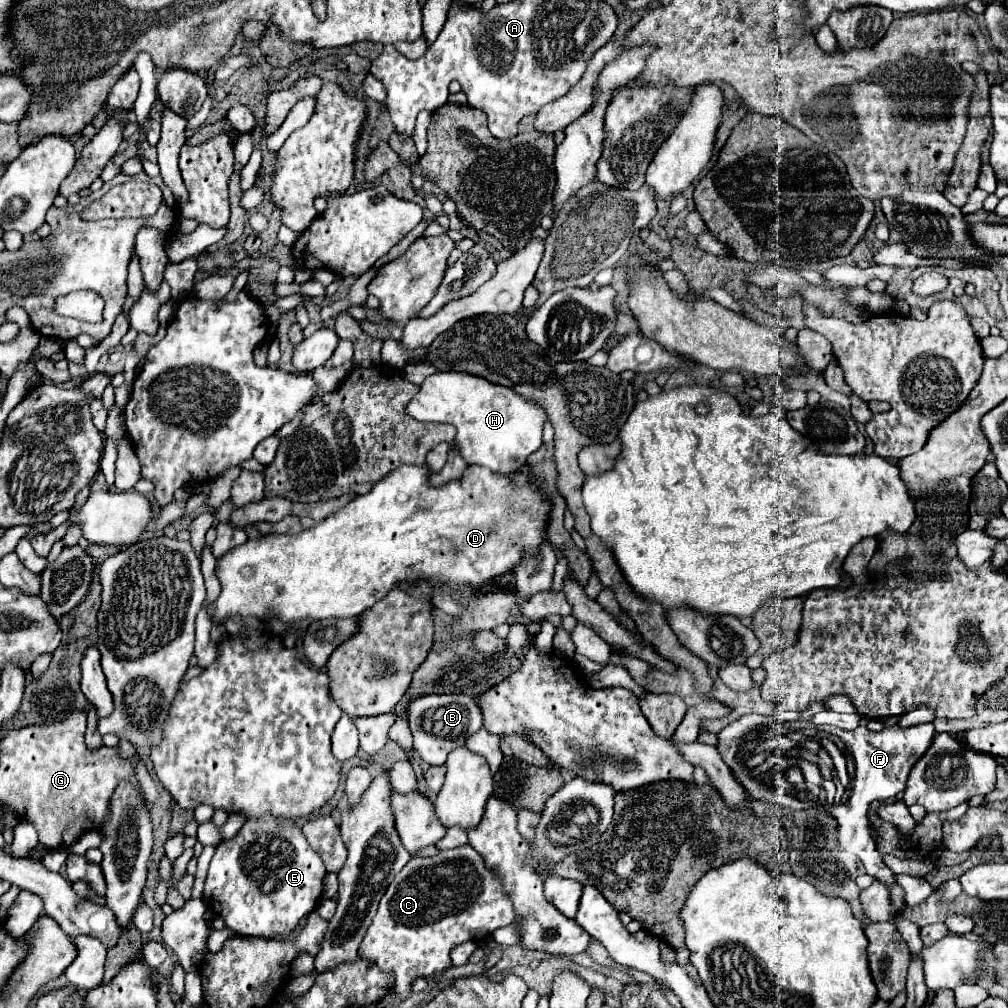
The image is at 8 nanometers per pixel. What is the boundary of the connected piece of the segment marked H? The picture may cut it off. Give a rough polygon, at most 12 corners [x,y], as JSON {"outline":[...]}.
{"outline":[[459,372],[421,384],[405,414],[455,426],[455,452],[513,474],[547,414]]}

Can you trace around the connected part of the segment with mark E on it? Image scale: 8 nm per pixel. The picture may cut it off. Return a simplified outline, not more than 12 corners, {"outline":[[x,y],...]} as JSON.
{"outline":[[265,814],[217,846],[203,902],[239,936],[285,938],[325,872]]}

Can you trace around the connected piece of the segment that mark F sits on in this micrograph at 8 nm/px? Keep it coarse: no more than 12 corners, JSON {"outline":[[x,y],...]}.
{"outline":[[933,724],[859,728],[849,802],[833,810],[837,842],[867,874],[903,890],[875,848],[869,808],[905,788]]}

